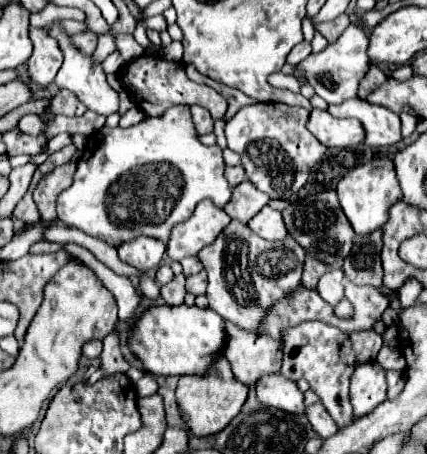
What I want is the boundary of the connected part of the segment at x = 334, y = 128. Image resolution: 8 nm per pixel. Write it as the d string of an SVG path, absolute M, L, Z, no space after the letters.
M312 109L308 129L326 147L352 147L362 143L366 137L362 123L354 119L332 117L322 109Z

